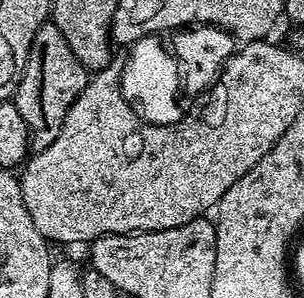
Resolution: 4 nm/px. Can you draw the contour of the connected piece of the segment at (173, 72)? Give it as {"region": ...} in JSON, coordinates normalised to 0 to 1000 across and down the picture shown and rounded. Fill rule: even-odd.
{"region":[[[493,114],[434,148],[411,188],[398,299],[414,339],[441,356],[467,403],[500,419],[546,423],[602,403],[592,305],[602,309],[605,272],[582,195],[549,154],[543,164],[530,138],[516,114]]]}

